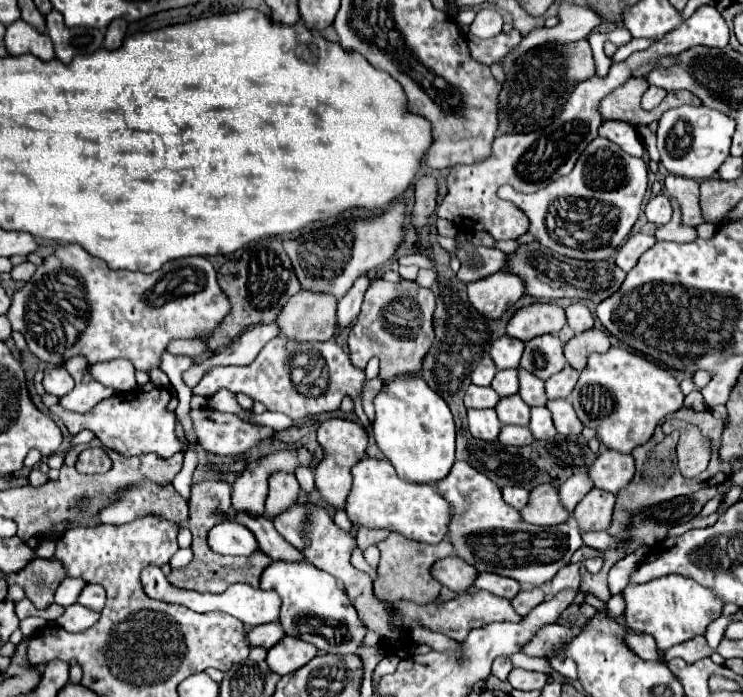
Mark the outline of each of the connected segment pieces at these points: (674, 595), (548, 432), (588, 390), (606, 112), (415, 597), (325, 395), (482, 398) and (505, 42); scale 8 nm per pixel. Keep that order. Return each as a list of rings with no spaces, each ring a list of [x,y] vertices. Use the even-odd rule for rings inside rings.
[[[666,575],[652,579],[648,583],[640,583],[636,587],[624,589],[626,599],[626,625],[636,633],[650,633],[656,639],[656,645],[660,651],[666,651],[678,643],[684,643],[686,639],[694,635],[704,635],[708,623],[720,617],[724,603],[720,599],[706,591],[700,583],[696,583],[690,577],[682,575]]]
[[[532,407],[532,417],[528,429],[532,431],[534,439],[552,439],[556,435],[550,411],[546,407]]]
[[[611,346],[606,353],[588,357],[578,383],[570,393],[570,401],[584,427],[594,429],[608,449],[632,453],[652,437],[664,415],[682,407],[684,395],[678,381],[668,371],[656,367],[640,353],[630,353],[624,346]]]
[[[630,77],[624,85],[614,89],[610,95],[606,95],[600,101],[600,113],[604,119],[618,119],[628,121],[632,125],[648,125],[652,121],[658,121],[664,111],[668,111],[674,105],[658,105],[652,111],[644,111],[640,107],[642,93],[646,91],[648,83],[644,77]]]
[[[390,533],[382,543],[378,543],[378,549],[382,551],[380,557],[380,577],[374,581],[374,595],[380,601],[392,603],[396,599],[410,599],[414,603],[430,603],[440,595],[442,585],[436,583],[436,579],[430,575],[430,567],[434,561],[440,559],[440,551],[452,551],[450,541],[444,539],[442,543],[428,545],[428,543],[418,543],[412,539],[406,539],[398,533]]]
[[[276,337],[264,345],[260,355],[246,367],[214,367],[206,371],[202,381],[192,389],[194,395],[210,397],[220,387],[232,393],[244,393],[254,401],[266,405],[268,411],[278,411],[288,415],[294,421],[300,421],[308,415],[316,415],[322,411],[336,411],[344,397],[360,399],[364,413],[368,419],[374,419],[372,399],[380,391],[384,383],[380,379],[366,379],[366,373],[350,363],[350,357],[338,347],[334,339],[326,343],[294,343],[294,347]],[[286,347],[286,353],[284,353]],[[300,357],[300,365],[294,365],[294,359]],[[298,373],[298,375],[296,375]]]
[[[470,385],[466,395],[464,395],[464,405],[474,407],[474,409],[484,409],[484,407],[496,407],[498,395],[492,391],[492,387],[478,387]]]
[[[512,29],[510,33],[500,33],[492,39],[474,39],[474,35],[470,35],[468,39],[470,39],[470,53],[474,55],[474,59],[492,65],[494,61],[500,61],[504,55],[508,55],[514,47],[518,47],[522,35],[518,29]]]

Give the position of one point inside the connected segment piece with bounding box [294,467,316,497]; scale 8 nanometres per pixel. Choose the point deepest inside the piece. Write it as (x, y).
(305, 478)

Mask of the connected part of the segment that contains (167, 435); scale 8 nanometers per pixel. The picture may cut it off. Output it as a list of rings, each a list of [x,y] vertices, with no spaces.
[[[152,389],[148,393],[130,391],[130,393],[116,393],[100,401],[84,415],[62,411],[62,407],[58,405],[52,407],[52,415],[58,417],[72,435],[80,433],[82,429],[94,431],[106,449],[114,449],[120,455],[130,457],[130,455],[142,455],[142,453],[158,453],[160,457],[172,457],[174,453],[182,451],[182,447],[188,447],[190,441],[188,437],[180,439],[176,435],[178,417],[174,411],[168,411],[168,403],[170,403],[168,389]]]

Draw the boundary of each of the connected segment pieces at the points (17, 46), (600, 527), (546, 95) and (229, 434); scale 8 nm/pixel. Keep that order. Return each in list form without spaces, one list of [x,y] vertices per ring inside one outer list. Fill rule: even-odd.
[[[18,19],[6,27],[4,45],[10,55],[24,55],[32,53],[42,61],[50,61],[54,57],[54,47],[48,35],[34,31],[26,21]]]
[[[592,489],[574,509],[572,517],[576,519],[580,531],[604,531],[610,527],[612,511],[616,497],[602,489]]]
[[[588,39],[578,43],[546,43],[518,55],[500,91],[500,133],[530,133],[550,125],[562,113],[574,87],[594,73]]]
[[[192,409],[190,419],[196,431],[196,443],[222,457],[244,455],[272,435],[270,427],[250,425],[232,413],[220,413],[214,409]]]

